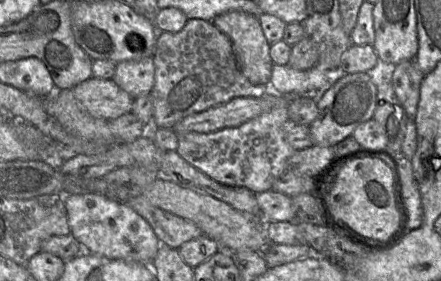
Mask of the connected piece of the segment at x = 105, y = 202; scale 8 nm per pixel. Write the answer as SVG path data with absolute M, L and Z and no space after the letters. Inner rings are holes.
M98 193L64 195L70 235L82 246L84 252L108 259L119 259L140 264L153 262L160 246L160 240L149 223L125 202L107 198Z

